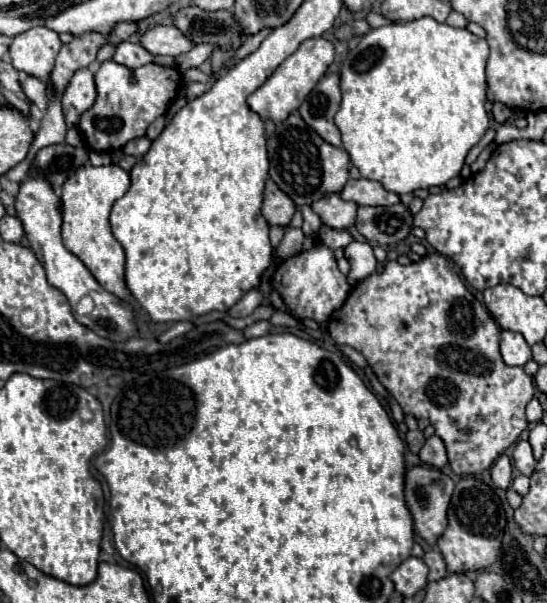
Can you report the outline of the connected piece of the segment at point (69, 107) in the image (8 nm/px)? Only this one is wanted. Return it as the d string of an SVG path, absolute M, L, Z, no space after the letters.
M78 69L62 95L62 111L68 127L80 123L80 117L94 105L96 95L94 75L88 69Z

